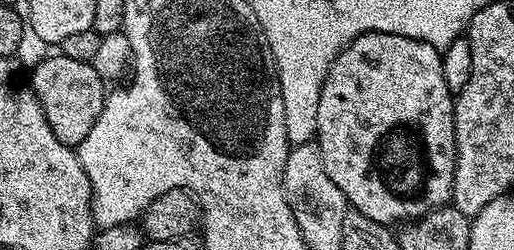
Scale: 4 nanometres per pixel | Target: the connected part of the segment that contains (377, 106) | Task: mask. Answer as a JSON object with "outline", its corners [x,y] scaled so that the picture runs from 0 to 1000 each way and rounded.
{"outline":[[[730,120],[696,140],[693,160],[685,160],[660,208],[650,252],[638,272],[638,304],[626,328],[623,432],[615,448],[615,580],[630,640],[630,688],[638,688],[638,720],[646,720],[646,736],[654,736],[661,768],[669,768],[675,812],[687,836],[716,864],[716,880],[732,880],[741,904],[765,908],[767,888],[788,896],[823,872],[833,844],[846,840],[850,824],[870,820],[875,808],[883,716],[883,396],[885,380],[872,352],[872,336],[864,336],[858,212],[840,176]]]}

